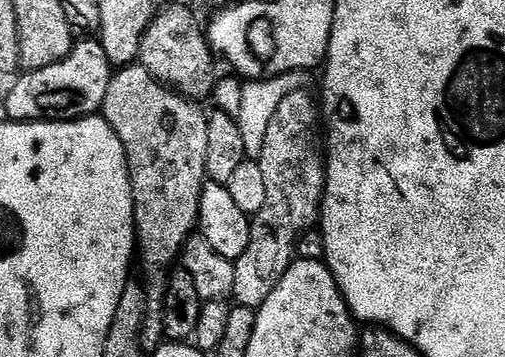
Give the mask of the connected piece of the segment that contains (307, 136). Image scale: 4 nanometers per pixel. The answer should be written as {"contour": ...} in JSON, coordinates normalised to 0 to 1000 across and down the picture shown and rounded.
{"contour":[[[596,249],[574,261],[550,294],[527,361],[523,415],[511,454],[519,496],[527,496],[527,574],[497,616],[499,650],[487,709],[471,720],[463,838],[473,857],[513,866],[527,832],[570,762],[570,745],[590,714],[594,661],[634,611],[634,569],[642,560],[642,462],[646,401],[638,387],[638,311]]]}

